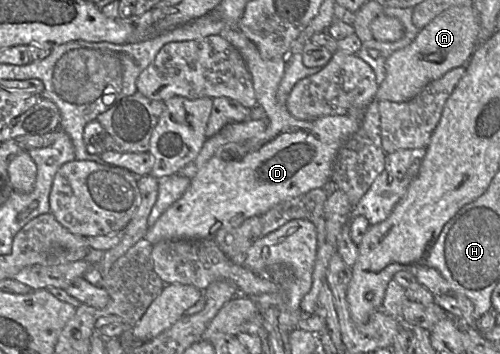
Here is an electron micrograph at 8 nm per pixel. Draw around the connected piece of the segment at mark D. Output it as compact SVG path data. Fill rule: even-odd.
M226 27L219 35L233 45L241 54L252 76L257 105L266 113L267 127L257 136L240 143L228 143L220 147L190 180L184 194L176 200L145 233L151 244L170 239L214 238L220 231L232 229L252 216L262 216L273 206L292 199L331 180L332 167L340 147L360 128L362 114L330 115L313 120L293 117L277 100L277 88L285 72L285 61L281 58L265 59L257 46L235 27ZM223 151L232 156L231 161L220 158Z

